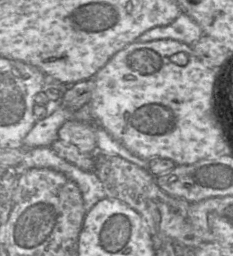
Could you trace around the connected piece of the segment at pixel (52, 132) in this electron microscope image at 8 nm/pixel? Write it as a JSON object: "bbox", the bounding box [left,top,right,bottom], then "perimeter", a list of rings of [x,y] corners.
{"bbox":[23,107,92,148],"perimeter":[[[66,107],[57,108],[45,119],[35,122],[32,129],[23,139],[25,148],[50,147],[58,140],[59,128],[68,120],[77,120],[92,124],[92,117],[88,111],[70,111]]]}

